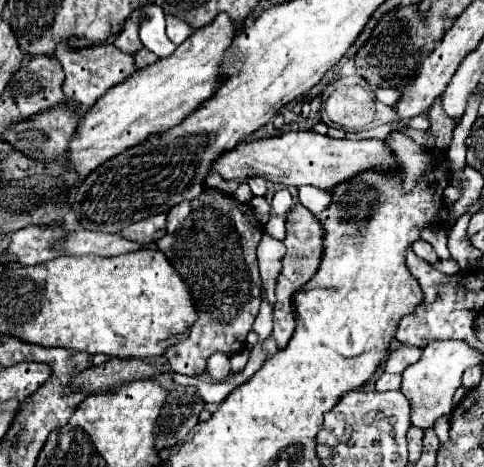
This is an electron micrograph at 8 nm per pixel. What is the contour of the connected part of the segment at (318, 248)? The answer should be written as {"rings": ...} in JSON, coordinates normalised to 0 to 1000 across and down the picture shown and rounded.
{"rings":[[[610,435],[601,443],[601,452],[593,456],[593,469],[589,469],[589,490],[593,490],[593,503],[585,512],[589,529],[593,529],[593,542],[589,542],[589,555],[585,555],[585,580],[572,597],[572,649],[564,657],[564,675],[568,675],[568,687],[564,687],[564,722],[572,726],[572,739],[585,747],[610,700],[614,700],[614,675],[610,675],[610,657],[605,657],[605,636],[610,627],[655,585],[659,567],[663,567],[663,550],[667,550],[667,507],[663,507],[663,478],[655,478],[651,460],[630,448],[622,435]]]}

